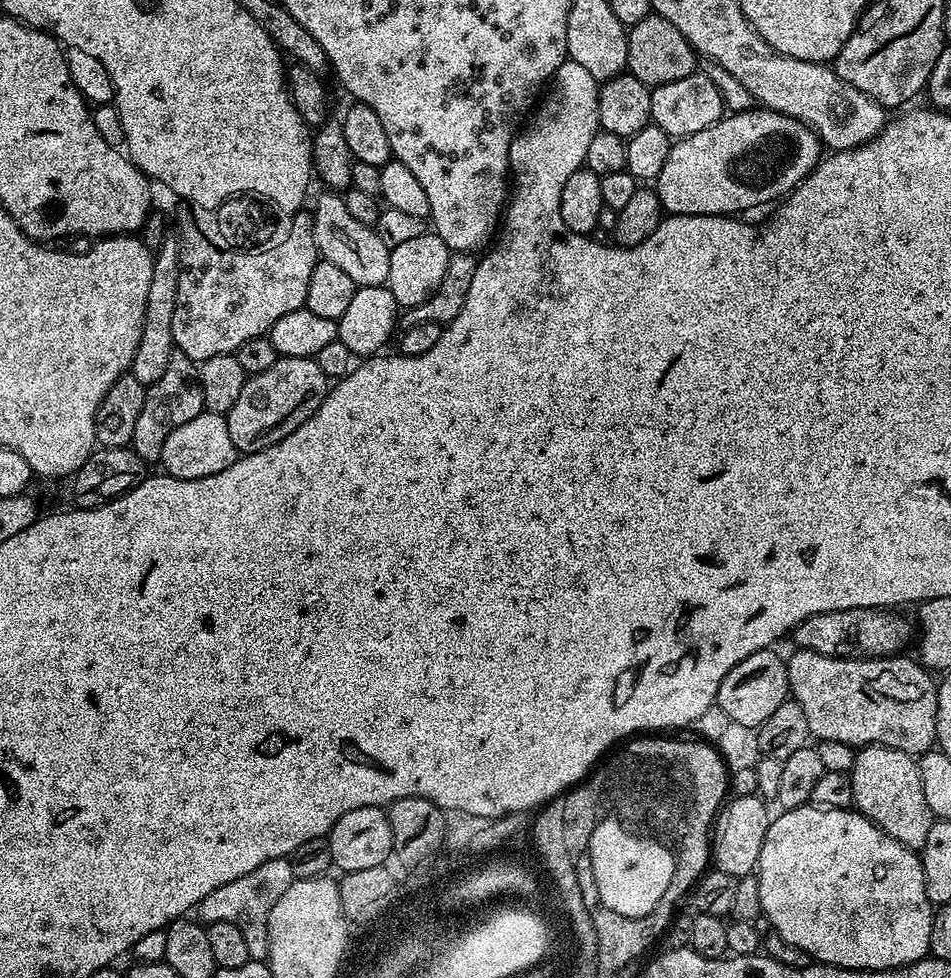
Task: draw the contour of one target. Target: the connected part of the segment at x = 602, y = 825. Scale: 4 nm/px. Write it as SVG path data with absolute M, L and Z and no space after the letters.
M608 819L596 821L586 851L594 866L594 882L598 886L600 902L614 910L614 914L622 914L626 918L648 916L668 893L670 878L674 878L676 859L659 839L651 835L639 836L626 825Z

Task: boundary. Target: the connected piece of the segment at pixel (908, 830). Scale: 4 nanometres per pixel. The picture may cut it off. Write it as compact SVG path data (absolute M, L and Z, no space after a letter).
M874 744L861 747L857 751L850 775L852 778L852 803L860 815L876 824L887 836L902 842L908 848L923 849L926 834L930 834L930 826L934 817L930 806L926 806L926 797L922 795L919 763L907 752L899 752L893 748L883 748L881 744Z

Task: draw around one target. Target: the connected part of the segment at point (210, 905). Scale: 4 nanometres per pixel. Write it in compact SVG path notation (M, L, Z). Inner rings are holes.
M287 858L262 862L258 870L250 870L250 874L242 874L242 878L234 878L234 882L226 882L226 886L218 886L218 890L210 890L206 898L198 906L199 919L205 925L214 922L230 922L230 926L238 926L242 930L242 938L246 938L246 950L249 960L267 961L270 950L270 910L278 903L278 898L290 890L293 882L290 862Z

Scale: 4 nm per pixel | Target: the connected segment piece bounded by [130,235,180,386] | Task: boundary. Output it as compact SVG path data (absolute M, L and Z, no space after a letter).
M175 235L168 236L157 247L152 261L150 290L146 293L146 318L138 350L134 350L130 374L145 386L158 382L174 351L174 306L178 302L178 274L180 273L180 242Z

